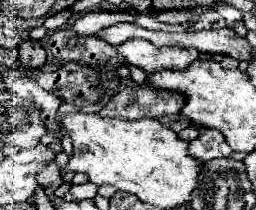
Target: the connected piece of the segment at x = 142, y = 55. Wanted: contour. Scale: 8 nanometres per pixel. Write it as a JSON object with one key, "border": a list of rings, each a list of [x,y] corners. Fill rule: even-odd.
{"border":[[[130,38],[116,46],[120,56],[126,58],[130,64],[140,66],[144,72],[156,70],[182,70],[190,62],[198,58],[196,48],[182,48],[182,46],[154,46],[148,40]]]}

